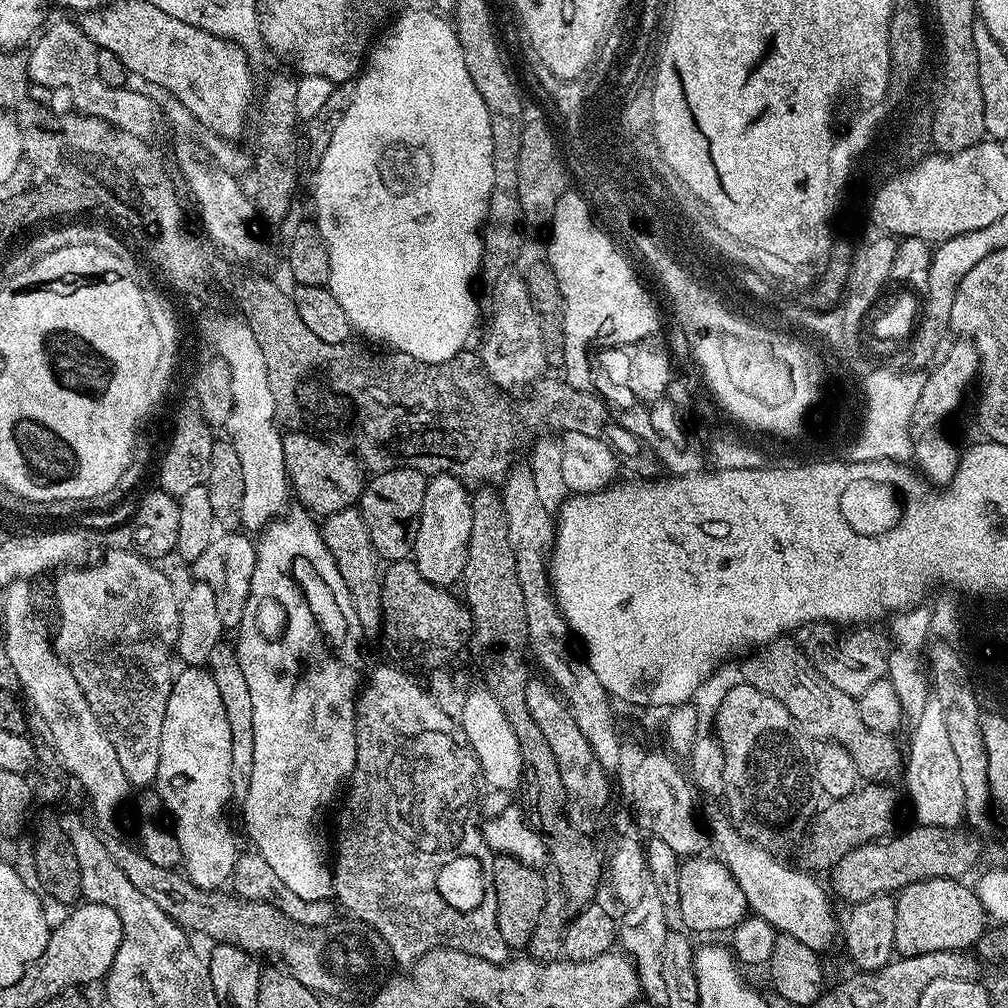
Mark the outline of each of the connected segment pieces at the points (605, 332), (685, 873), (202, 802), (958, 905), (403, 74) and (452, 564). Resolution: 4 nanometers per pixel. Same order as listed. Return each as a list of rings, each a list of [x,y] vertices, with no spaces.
[[[573,190],[564,191],[560,198],[557,200],[557,206],[554,208],[552,221],[548,232],[548,256],[546,256],[546,263],[554,270],[554,278],[558,278],[558,290],[562,294],[562,302],[564,303],[564,316],[562,319],[562,335],[564,338],[564,359],[571,362],[571,360],[584,360],[589,359],[588,347],[591,344],[600,344],[598,346],[621,346],[620,344],[626,344],[626,346],[636,345],[638,341],[646,338],[648,335],[654,335],[658,332],[660,327],[660,316],[656,313],[656,304],[652,301],[650,293],[644,289],[642,281],[636,277],[636,272],[632,269],[632,264],[623,256],[622,253],[616,249],[616,244],[603,232],[602,229],[596,225],[597,217],[594,215],[594,209],[587,199],[579,191],[573,192]]]
[[[708,854],[689,856],[680,866],[678,911],[680,911],[680,920],[685,925],[680,924],[692,934],[720,932],[723,928],[731,930],[750,912],[746,894],[742,892],[742,886],[738,886],[734,874],[730,874],[730,870],[719,858],[709,856]]]
[[[181,667],[175,673],[170,702],[166,702],[166,718],[162,718],[162,746],[158,750],[158,774],[154,790],[160,795],[161,805],[170,817],[171,827],[178,838],[182,850],[182,871],[194,886],[207,892],[223,889],[232,879],[234,862],[238,855],[236,836],[224,817],[228,799],[233,799],[230,782],[230,721],[226,719],[226,709],[222,706],[222,694],[208,673],[207,667]]]
[[[930,878],[901,888],[895,897],[897,925],[895,951],[900,956],[917,956],[938,950],[958,952],[971,949],[986,931],[986,913],[975,891],[959,879]]]
[[[427,10],[428,12],[408,12],[405,16],[397,15],[391,21],[388,33],[385,31],[383,35],[375,41],[374,47],[371,49],[370,55],[367,57],[366,63],[363,65],[362,71],[354,80],[352,97],[350,98],[350,106],[342,114],[342,118],[338,122],[338,130],[334,130],[334,138],[330,138],[330,146],[326,146],[326,154],[322,154],[322,158],[315,165],[316,168],[316,189],[312,192],[312,200],[316,203],[316,217],[314,223],[319,228],[322,238],[328,244],[330,250],[330,278],[326,285],[334,294],[334,298],[338,298],[342,310],[346,310],[346,314],[350,314],[350,322],[353,329],[357,333],[360,332],[364,336],[369,336],[372,340],[381,340],[381,345],[387,346],[389,349],[397,352],[405,352],[410,354],[410,358],[421,360],[427,364],[441,364],[443,361],[454,358],[456,356],[456,348],[464,346],[466,338],[478,327],[478,318],[476,320],[476,296],[472,293],[472,279],[478,276],[482,268],[482,257],[484,255],[484,245],[482,243],[482,229],[484,221],[488,219],[488,207],[490,206],[490,190],[494,187],[494,134],[490,130],[490,110],[486,110],[486,102],[482,102],[482,94],[478,94],[478,86],[474,86],[474,81],[470,79],[470,73],[466,71],[466,58],[462,58],[462,46],[456,37],[456,29],[451,23],[448,24],[443,15],[435,10]]]
[[[445,472],[431,477],[426,486],[426,498],[422,498],[422,514],[411,555],[426,582],[452,586],[463,577],[471,521],[472,497],[464,481]]]

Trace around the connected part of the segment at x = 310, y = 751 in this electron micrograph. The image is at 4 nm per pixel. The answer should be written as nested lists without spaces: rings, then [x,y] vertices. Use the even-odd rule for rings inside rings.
[[[285,511],[283,515],[272,521],[263,529],[262,535],[256,544],[256,565],[250,582],[250,594],[244,603],[240,626],[235,633],[234,647],[238,654],[238,662],[242,666],[242,675],[246,677],[246,686],[250,686],[250,702],[254,709],[254,766],[252,767],[252,781],[248,792],[242,798],[244,804],[244,824],[248,827],[248,836],[252,839],[251,847],[270,862],[270,870],[294,890],[300,898],[307,900],[333,899],[332,865],[330,863],[330,840],[324,837],[324,815],[328,807],[341,795],[342,789],[349,783],[354,762],[356,761],[356,702],[362,687],[362,677],[365,675],[364,656],[360,653],[362,633],[358,614],[354,610],[354,602],[342,574],[338,574],[338,566],[324,544],[324,534],[319,523],[316,524],[307,511]]]

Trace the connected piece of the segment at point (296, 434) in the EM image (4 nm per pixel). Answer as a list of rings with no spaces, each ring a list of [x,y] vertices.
[[[288,430],[283,433],[284,437],[284,471],[288,475],[291,487],[294,492],[300,495],[300,500],[305,509],[321,517],[326,517],[331,512],[346,510],[353,507],[359,501],[360,495],[366,483],[366,472],[361,461],[351,451],[343,452],[332,444],[327,444],[327,439],[316,434],[309,434],[303,430]]]

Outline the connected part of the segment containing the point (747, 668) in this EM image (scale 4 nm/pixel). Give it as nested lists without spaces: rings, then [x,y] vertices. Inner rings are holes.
[[[781,634],[755,654],[745,655],[739,662],[719,665],[700,683],[700,692],[723,694],[739,684],[754,686],[764,694],[770,694],[770,698],[778,698],[778,702],[790,710],[794,722],[798,722],[801,730],[813,741],[841,744],[850,758],[854,758],[854,766],[858,766],[865,781],[892,782],[895,776],[897,779],[902,772],[901,745],[899,748],[891,735],[870,730],[870,726],[862,722],[857,697],[842,694],[838,686],[830,686],[830,682],[818,674],[807,651],[788,639],[792,638]]]

